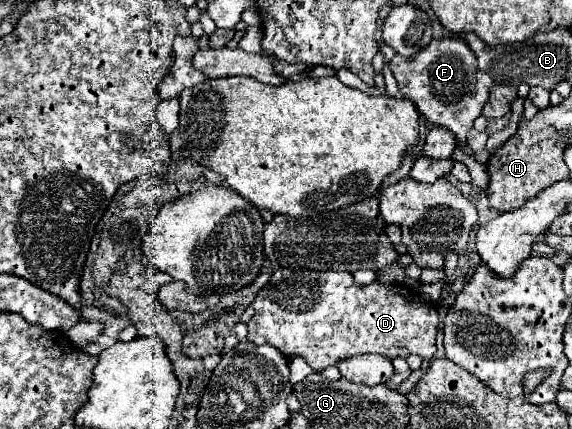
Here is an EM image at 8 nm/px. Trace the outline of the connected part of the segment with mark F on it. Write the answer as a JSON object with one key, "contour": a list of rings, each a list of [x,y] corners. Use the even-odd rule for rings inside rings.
{"contour":[[[458,38],[432,40],[422,52],[410,58],[402,58],[396,54],[390,60],[390,70],[404,98],[416,102],[420,114],[428,122],[452,130],[460,140],[462,152],[466,152],[466,156],[474,156],[474,150],[466,142],[466,134],[468,130],[472,130],[474,120],[482,114],[492,80],[490,76],[478,72],[470,46],[466,46],[466,42]]]}

